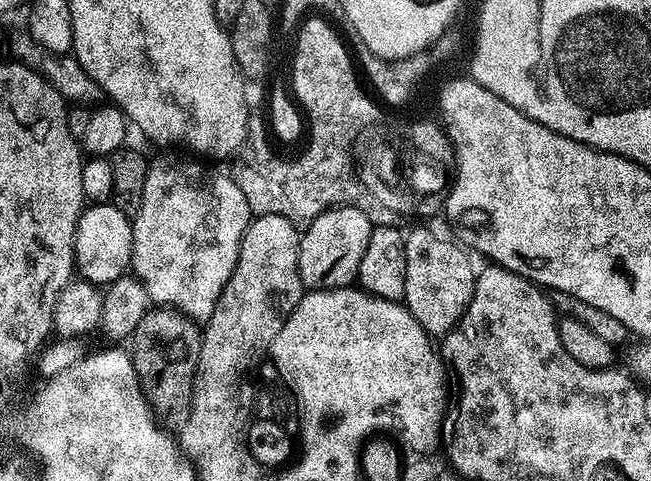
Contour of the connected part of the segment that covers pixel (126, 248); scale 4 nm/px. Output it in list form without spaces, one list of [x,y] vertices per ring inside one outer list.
[[[92,202],[81,212],[74,234],[75,271],[89,284],[107,286],[129,271],[132,263],[132,220],[111,202]]]

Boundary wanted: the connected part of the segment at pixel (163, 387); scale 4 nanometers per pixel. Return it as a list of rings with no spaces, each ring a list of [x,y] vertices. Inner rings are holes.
[[[152,306],[138,322],[130,338],[132,365],[138,374],[140,389],[148,400],[152,415],[165,429],[183,429],[192,409],[192,383],[198,366],[201,329],[171,306]]]

